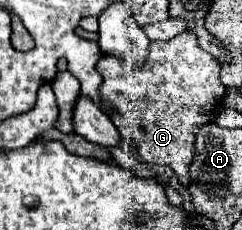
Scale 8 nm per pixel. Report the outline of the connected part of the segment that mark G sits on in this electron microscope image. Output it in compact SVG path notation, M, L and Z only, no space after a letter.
M187 30L181 36L175 36L169 42L151 42L149 56L141 66L129 66L123 58L103 54L97 62L97 72L103 76L103 82L99 86L99 98L113 108L111 120L119 128L121 136L137 148L139 158L145 164L167 164L177 174L179 182L184 187L189 185L189 166L195 152L195 138L199 132L199 126L209 124L209 112L221 110L221 102L225 96L225 86L221 84L221 66L215 56L201 50L197 42L197 34Z

